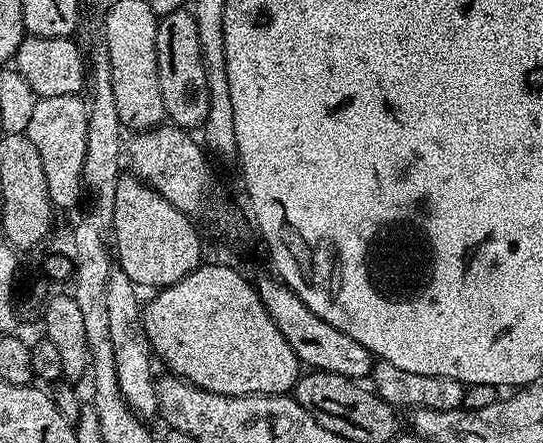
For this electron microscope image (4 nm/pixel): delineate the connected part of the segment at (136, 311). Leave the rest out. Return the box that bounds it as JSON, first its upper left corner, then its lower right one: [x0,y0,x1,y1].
[106,269,157,416]

